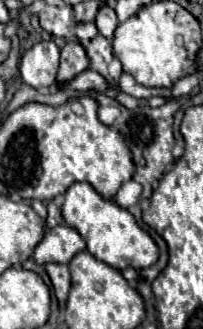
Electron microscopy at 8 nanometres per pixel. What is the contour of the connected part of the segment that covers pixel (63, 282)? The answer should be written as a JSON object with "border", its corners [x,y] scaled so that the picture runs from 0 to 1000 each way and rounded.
{"border":[[[236,802],[227,827],[246,839],[246,857],[256,857],[286,930],[325,930],[325,906],[335,906],[335,888],[345,888],[345,827],[335,827],[335,809],[325,802]]]}

